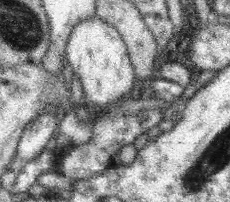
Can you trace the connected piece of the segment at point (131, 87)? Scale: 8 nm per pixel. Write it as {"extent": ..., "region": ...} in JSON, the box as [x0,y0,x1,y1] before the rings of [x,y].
{"extent":[65,16,137,110],"region":[[[96,16],[79,21],[72,28],[65,47],[65,61],[78,77],[84,99],[98,110],[111,108],[117,102],[137,93],[137,84],[124,40],[105,21]]]}

